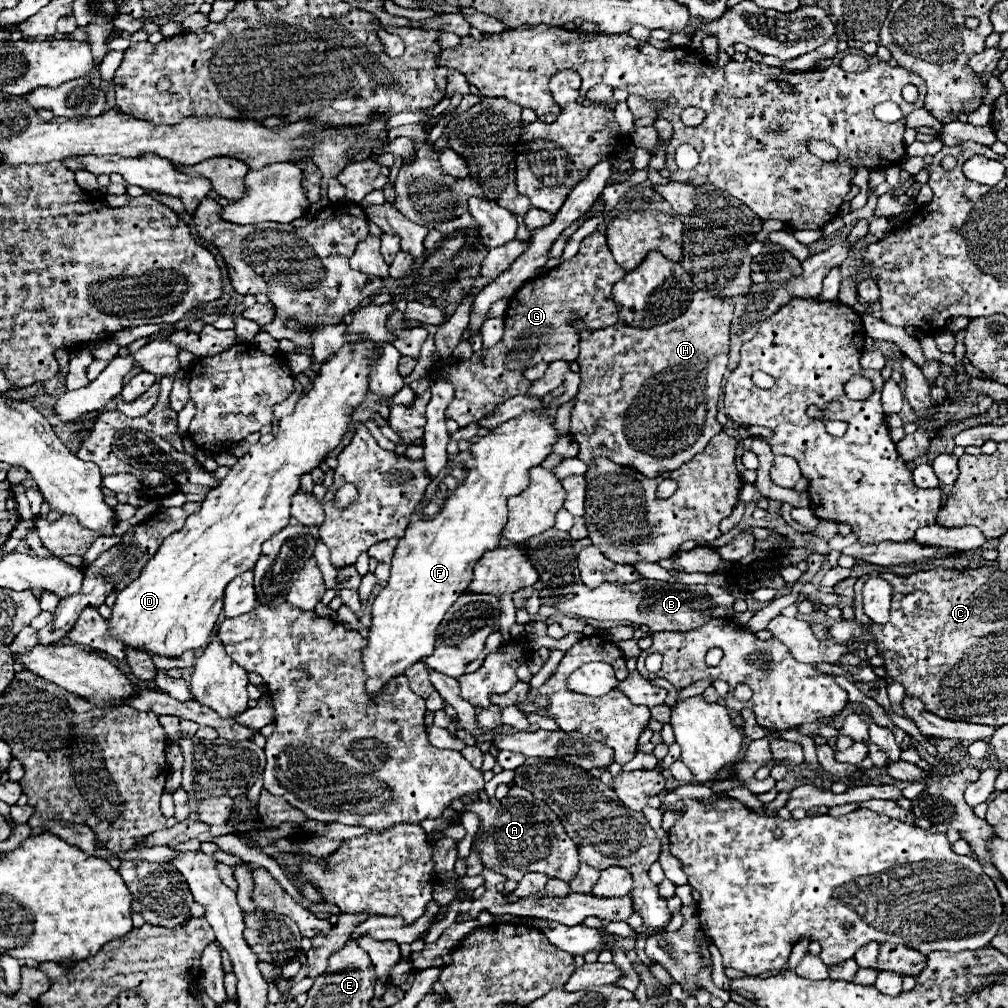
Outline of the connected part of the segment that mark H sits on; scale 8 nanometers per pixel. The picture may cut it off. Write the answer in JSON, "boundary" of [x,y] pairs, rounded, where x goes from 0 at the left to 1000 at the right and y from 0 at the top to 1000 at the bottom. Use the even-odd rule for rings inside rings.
{"boundary":[[[692,288],[690,294],[687,296],[683,308],[671,315],[671,317],[665,317],[661,321],[655,321],[655,323],[649,323],[649,325],[643,325],[643,327],[635,327],[635,325],[625,325],[625,323],[619,323],[619,321],[609,321],[605,325],[599,325],[599,327],[583,327],[571,313],[567,317],[567,323],[571,325],[573,333],[575,333],[575,353],[573,353],[573,361],[575,361],[575,387],[571,391],[571,401],[567,405],[567,415],[565,415],[565,433],[569,433],[569,437],[575,440],[575,450],[573,454],[581,460],[585,460],[589,454],[593,452],[601,452],[605,454],[607,458],[615,460],[615,462],[625,462],[633,468],[637,468],[639,472],[643,474],[653,474],[655,470],[663,468],[663,466],[669,466],[669,464],[675,464],[677,460],[685,458],[692,448],[696,448],[700,444],[700,440],[704,438],[706,433],[710,433],[716,423],[712,421],[710,417],[710,401],[712,401],[712,395],[714,395],[714,379],[716,379],[716,373],[720,369],[720,361],[722,361],[722,345],[724,345],[724,331],[722,331],[722,325],[724,325],[726,319],[726,310],[728,310],[728,300],[726,296],[716,296],[714,292],[710,290],[698,290],[698,288]]]}

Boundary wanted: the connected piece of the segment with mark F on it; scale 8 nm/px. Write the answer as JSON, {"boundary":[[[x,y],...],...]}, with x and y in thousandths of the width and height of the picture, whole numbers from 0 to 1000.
{"boundary":[[[540,405],[536,409],[524,407],[492,423],[464,446],[446,454],[438,470],[425,480],[393,544],[389,571],[369,599],[365,641],[359,647],[365,669],[363,685],[367,688],[377,687],[383,675],[399,669],[421,651],[427,651],[433,623],[444,603],[468,577],[470,560],[480,548],[496,540],[498,524],[504,516],[502,496],[520,488],[526,478],[524,466],[536,462],[548,450],[548,442],[556,435],[550,419],[552,415],[546,415]]]}

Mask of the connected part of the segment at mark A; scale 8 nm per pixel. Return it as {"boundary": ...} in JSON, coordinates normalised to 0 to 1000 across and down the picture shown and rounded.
{"boundary":[[[510,778],[504,788],[492,796],[478,796],[474,790],[460,792],[460,804],[480,810],[480,827],[474,833],[474,847],[482,861],[512,875],[518,873],[522,865],[536,865],[560,875],[565,875],[573,867],[573,839],[565,833],[556,812],[544,802],[544,798],[530,792],[520,782]]]}

